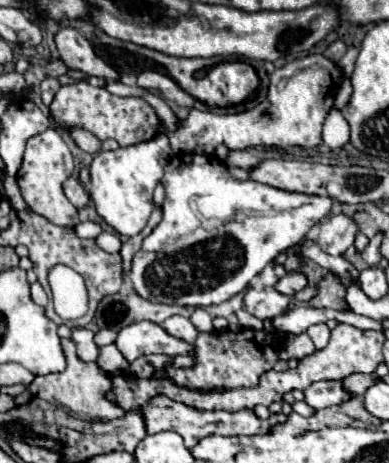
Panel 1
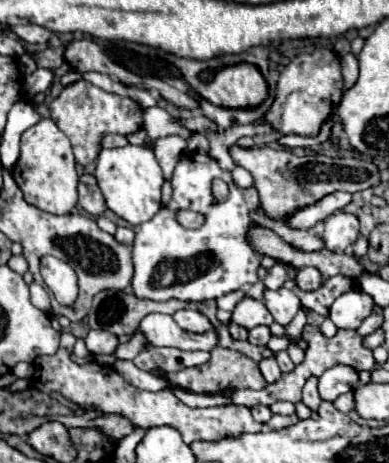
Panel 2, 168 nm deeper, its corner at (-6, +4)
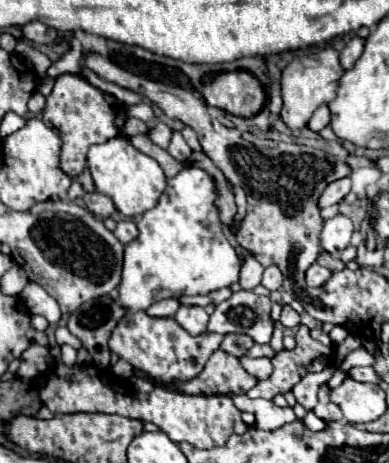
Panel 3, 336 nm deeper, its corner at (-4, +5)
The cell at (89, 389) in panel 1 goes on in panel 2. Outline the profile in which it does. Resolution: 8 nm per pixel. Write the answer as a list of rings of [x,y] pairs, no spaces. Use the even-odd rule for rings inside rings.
[[[63,332],[61,348],[57,350],[57,354],[37,358],[39,368],[41,368],[41,376],[37,378],[37,388],[45,394],[61,394],[81,408],[123,414],[123,416],[131,418],[131,422],[143,430],[149,430],[155,426],[173,426],[175,430],[181,432],[185,444],[191,444],[195,440],[219,440],[225,436],[239,436],[243,432],[281,430],[285,426],[293,426],[299,422],[297,414],[291,414],[291,416],[273,414],[273,418],[269,422],[261,424],[261,422],[253,420],[251,410],[245,406],[231,404],[231,406],[215,406],[215,408],[189,408],[177,396],[173,396],[169,390],[161,390],[161,392],[139,390],[139,388],[127,384],[113,368],[105,368],[97,362],[77,364],[71,358],[73,338],[75,336],[71,332]]]

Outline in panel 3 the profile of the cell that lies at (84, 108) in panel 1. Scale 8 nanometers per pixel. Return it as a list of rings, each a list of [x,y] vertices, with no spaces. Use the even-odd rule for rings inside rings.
[[[61,75],[55,81],[55,87],[51,95],[47,97],[47,107],[43,111],[43,123],[51,129],[55,129],[63,141],[61,153],[59,153],[59,167],[69,177],[81,175],[85,169],[85,157],[91,145],[105,143],[111,137],[117,137],[123,131],[127,113],[125,107],[115,101],[115,97],[109,97],[101,89],[93,87],[87,79],[79,75]]]

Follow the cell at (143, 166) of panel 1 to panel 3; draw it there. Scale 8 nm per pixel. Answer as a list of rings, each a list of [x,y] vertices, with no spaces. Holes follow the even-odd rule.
[[[117,135],[105,143],[93,145],[87,153],[87,167],[91,171],[95,189],[99,193],[111,197],[117,211],[121,211],[127,217],[143,215],[145,211],[153,209],[153,205],[157,205],[157,199],[163,193],[165,181],[167,181],[159,163],[153,157],[137,151],[125,135]]]

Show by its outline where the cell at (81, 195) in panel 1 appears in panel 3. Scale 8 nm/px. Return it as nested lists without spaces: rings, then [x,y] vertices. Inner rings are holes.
[[[85,193],[85,207],[93,213],[93,215],[97,215],[99,219],[107,219],[107,217],[111,217],[117,209],[115,209],[115,203],[109,199],[109,197],[105,197],[105,195],[101,195],[101,193]]]

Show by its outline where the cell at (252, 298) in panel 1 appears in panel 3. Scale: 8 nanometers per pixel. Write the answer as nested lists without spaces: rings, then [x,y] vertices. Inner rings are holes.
[[[285,305],[283,311],[281,311],[281,323],[285,327],[297,327],[301,323],[301,317],[299,317],[297,311],[293,311],[289,305]]]

